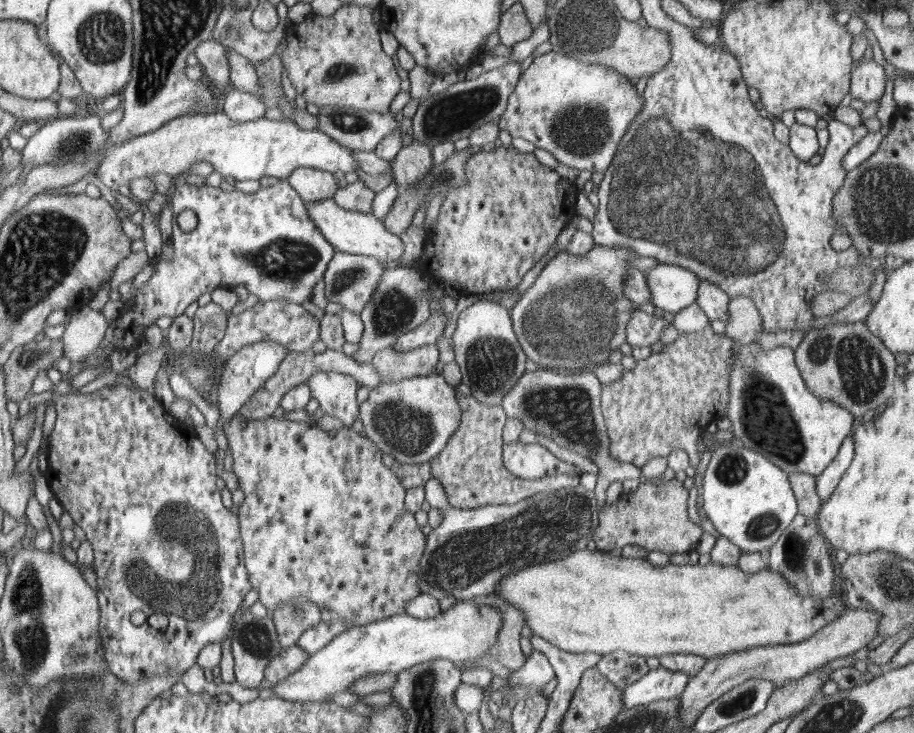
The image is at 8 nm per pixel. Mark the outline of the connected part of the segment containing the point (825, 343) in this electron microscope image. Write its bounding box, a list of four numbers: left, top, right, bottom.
[795,321,897,416]

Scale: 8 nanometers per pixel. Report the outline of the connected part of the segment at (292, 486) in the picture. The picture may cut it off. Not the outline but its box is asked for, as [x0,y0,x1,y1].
[222,413,427,627]

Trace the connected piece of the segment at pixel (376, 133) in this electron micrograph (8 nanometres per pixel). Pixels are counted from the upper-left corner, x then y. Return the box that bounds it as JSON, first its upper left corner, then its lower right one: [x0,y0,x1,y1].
[318,105,400,152]

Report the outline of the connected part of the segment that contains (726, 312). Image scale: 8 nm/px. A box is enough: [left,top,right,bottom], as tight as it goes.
[695,279,731,324]

